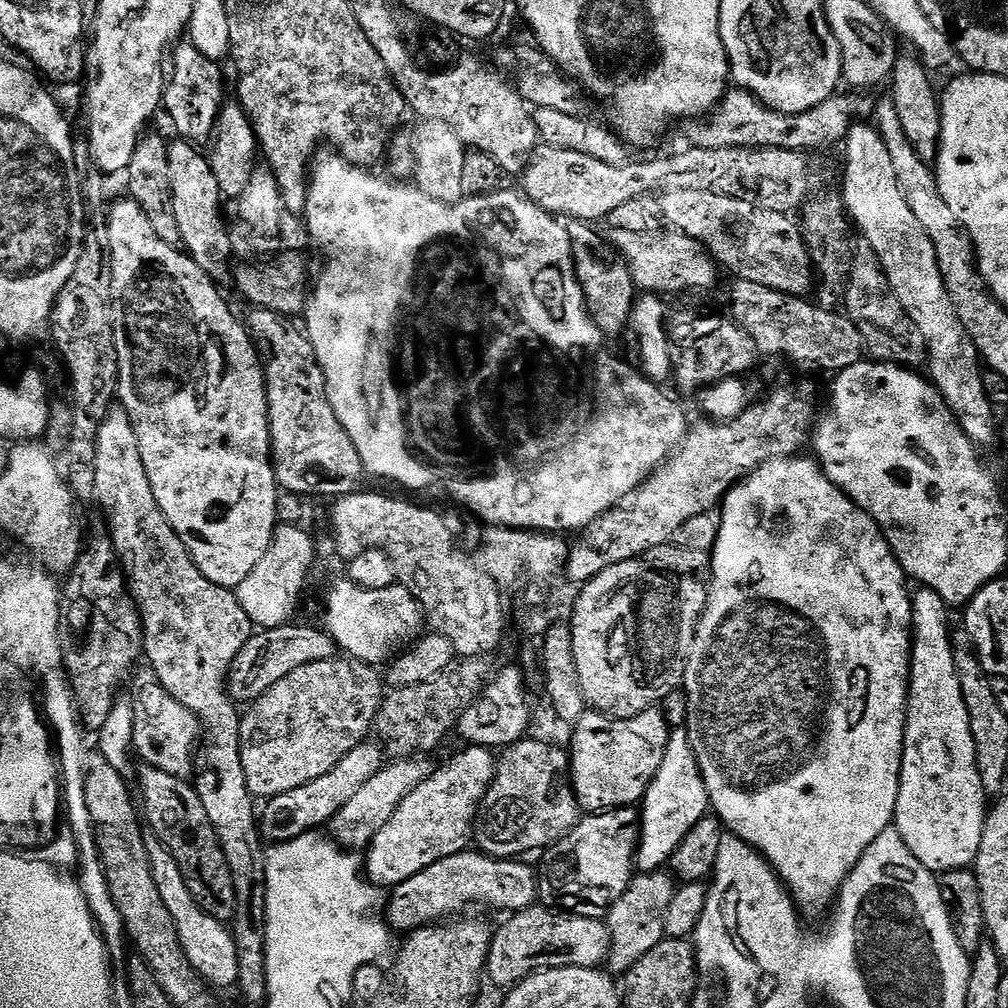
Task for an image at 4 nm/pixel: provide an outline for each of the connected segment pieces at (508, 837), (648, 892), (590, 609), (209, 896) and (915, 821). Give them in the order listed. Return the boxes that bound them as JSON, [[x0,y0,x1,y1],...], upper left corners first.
[[474,738,581,860],[606,871,674,974],[570,542,709,720],[141,766,235,921],[894,587,986,874]]

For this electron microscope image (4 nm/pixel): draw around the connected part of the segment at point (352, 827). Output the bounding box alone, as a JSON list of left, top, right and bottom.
[328,756,434,852]

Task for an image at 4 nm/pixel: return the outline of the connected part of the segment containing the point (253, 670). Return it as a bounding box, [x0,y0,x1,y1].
[228,622,338,706]

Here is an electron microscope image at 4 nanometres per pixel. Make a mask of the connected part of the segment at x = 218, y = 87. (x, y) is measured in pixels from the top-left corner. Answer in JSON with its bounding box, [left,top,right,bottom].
[163,42,226,142]

